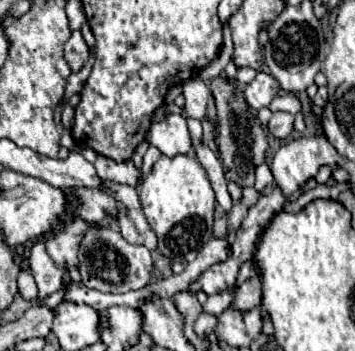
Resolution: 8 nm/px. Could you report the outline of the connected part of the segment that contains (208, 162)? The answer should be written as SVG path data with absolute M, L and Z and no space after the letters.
M199 143L195 147L195 155L197 155L197 159L201 161L201 165L205 167L205 171L209 175L209 179L211 179L211 185L213 185L213 191L215 191L215 197L217 197L217 203L225 211L231 211L231 197L229 197L227 181L223 177L223 169L221 169L221 163L219 163L217 155L205 143Z

